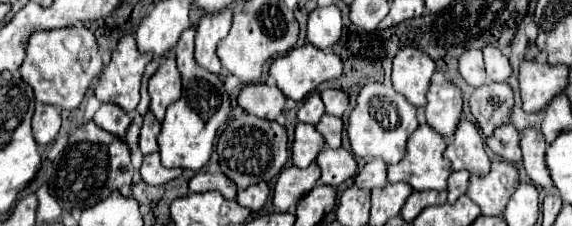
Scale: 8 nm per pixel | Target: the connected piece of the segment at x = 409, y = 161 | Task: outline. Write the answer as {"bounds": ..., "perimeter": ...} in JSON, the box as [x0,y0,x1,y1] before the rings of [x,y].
{"bounds":[388,123,452,191],"perimeter":[[[422,123],[414,131],[414,135],[410,135],[410,143],[406,147],[406,159],[402,159],[402,163],[388,165],[388,183],[404,181],[404,183],[412,185],[412,189],[416,189],[416,191],[446,189],[448,175],[452,173],[452,167],[450,167],[450,161],[444,159],[444,155],[442,155],[444,149],[446,149],[446,141],[442,139],[442,135],[438,135],[434,129],[430,129],[426,123]]]}

